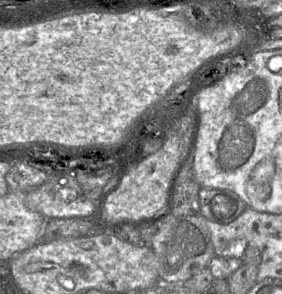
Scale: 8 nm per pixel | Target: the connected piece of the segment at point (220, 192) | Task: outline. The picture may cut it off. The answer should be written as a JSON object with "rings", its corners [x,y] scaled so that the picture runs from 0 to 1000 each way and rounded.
{"rings":[[[713,636],[706,684],[709,731],[780,762],[823,755],[876,707],[872,690],[837,656],[794,643]]]}

